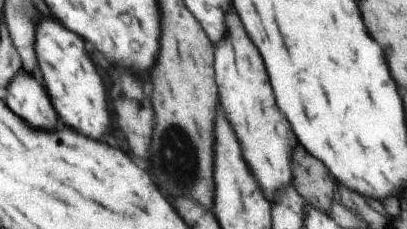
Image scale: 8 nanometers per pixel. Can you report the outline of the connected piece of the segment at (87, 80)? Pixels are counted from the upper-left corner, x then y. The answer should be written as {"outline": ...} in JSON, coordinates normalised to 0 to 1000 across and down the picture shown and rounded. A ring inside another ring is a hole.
{"outline":[[[98,70],[88,227],[96,231],[98,306],[115,362],[115,402],[128,419],[143,498],[197,585],[221,603],[251,603],[270,550],[260,428],[265,393],[236,279],[216,245],[206,166],[187,157],[187,140],[167,131],[152,96],[118,70]]]}

